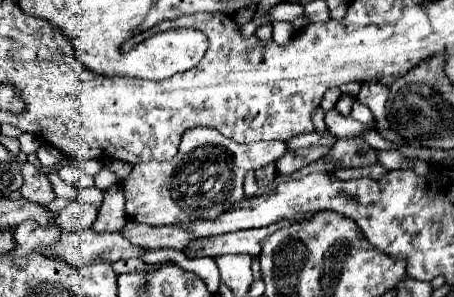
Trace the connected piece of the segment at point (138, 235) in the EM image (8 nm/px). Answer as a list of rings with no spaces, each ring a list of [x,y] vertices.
[[[128,221],[126,227],[122,229],[122,235],[126,239],[130,239],[130,243],[140,245],[140,247],[150,247],[150,249],[162,249],[162,247],[170,247],[170,249],[180,249],[184,247],[184,243],[196,239],[190,233],[176,229],[176,227],[150,227],[150,225],[142,225],[136,221]]]

